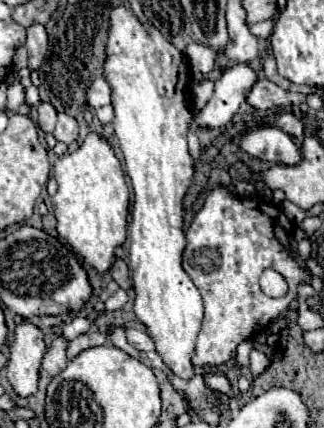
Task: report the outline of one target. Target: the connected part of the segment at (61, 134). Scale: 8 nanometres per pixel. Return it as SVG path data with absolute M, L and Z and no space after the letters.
M58 113L58 123L56 123L56 129L54 129L54 137L66 145L74 143L78 139L78 121L66 113Z

